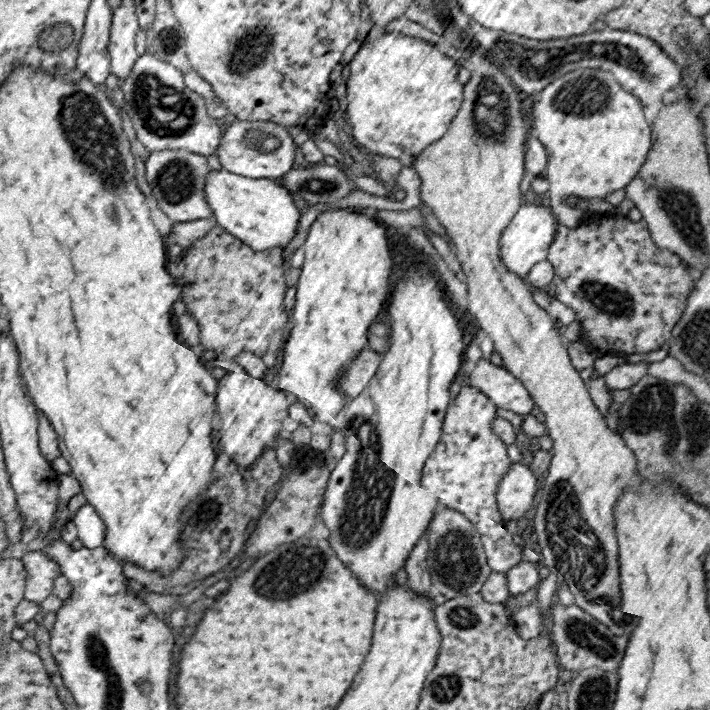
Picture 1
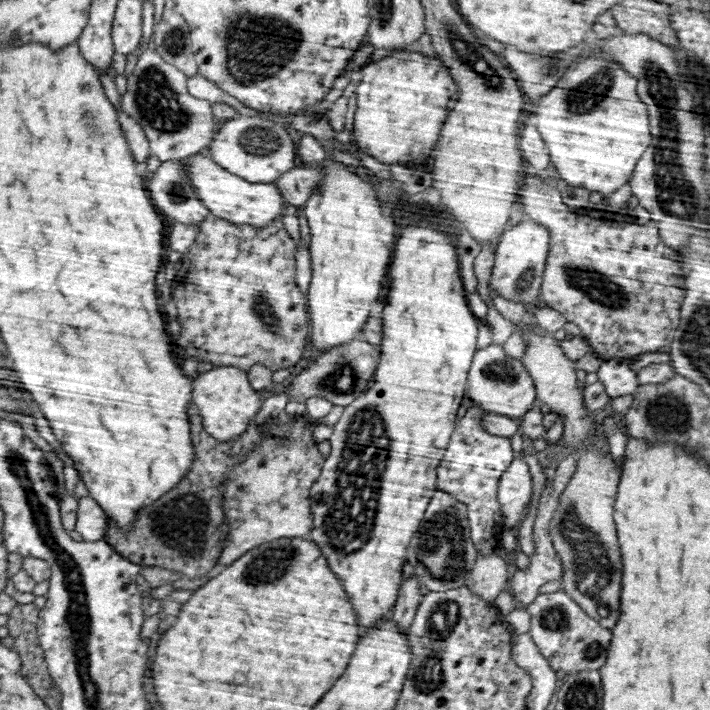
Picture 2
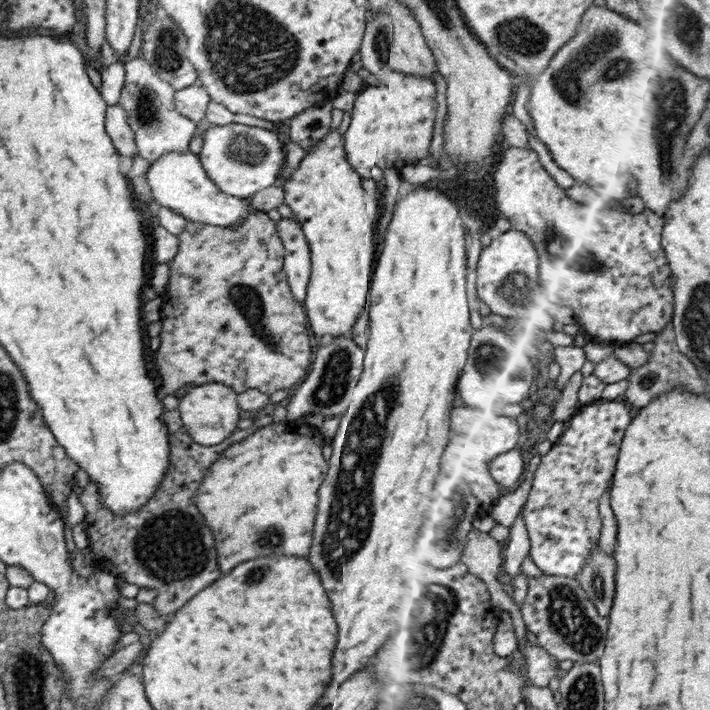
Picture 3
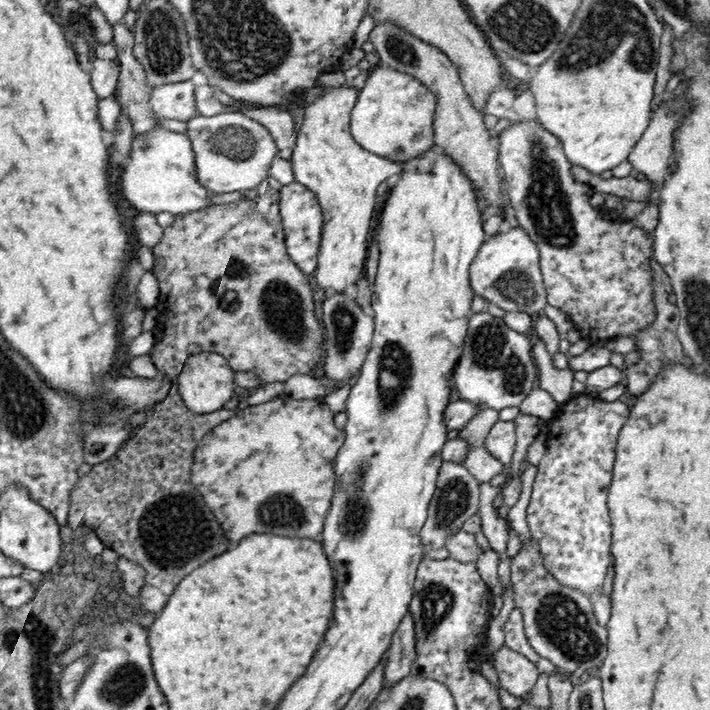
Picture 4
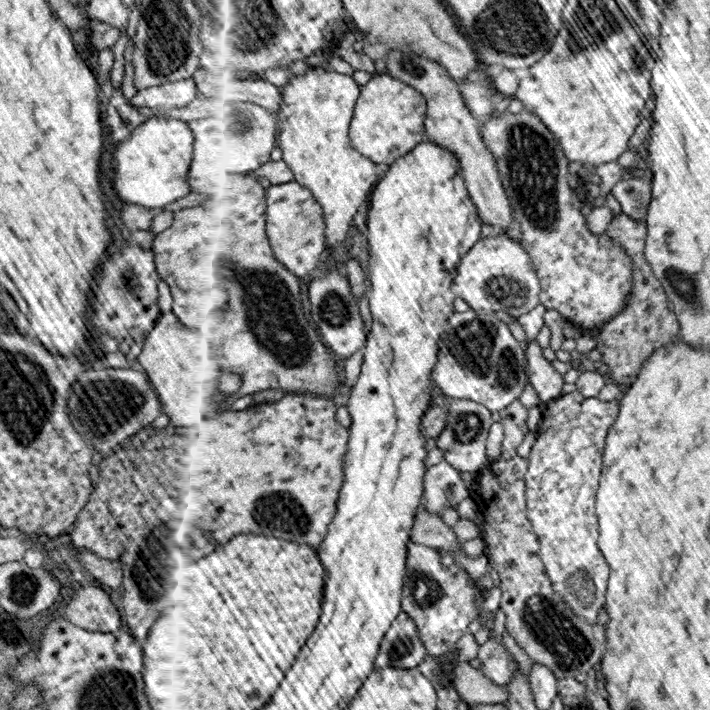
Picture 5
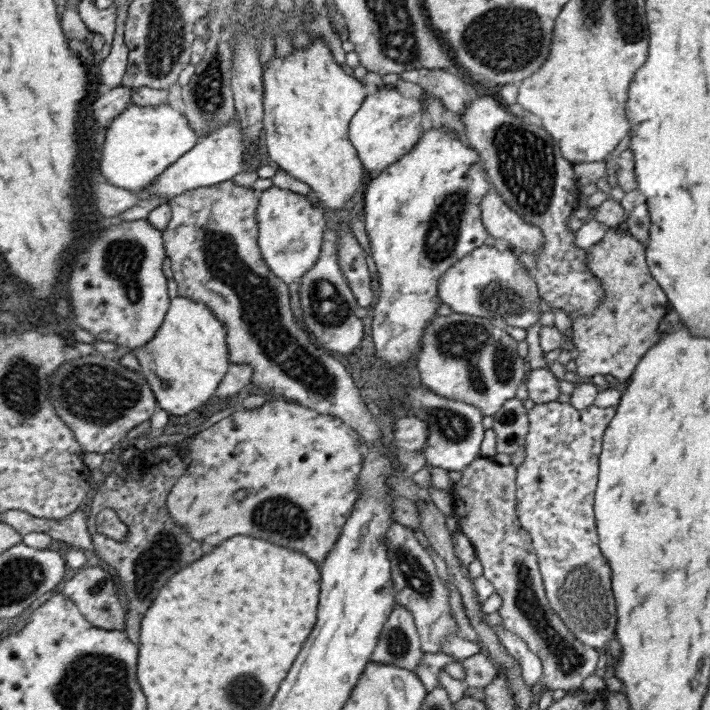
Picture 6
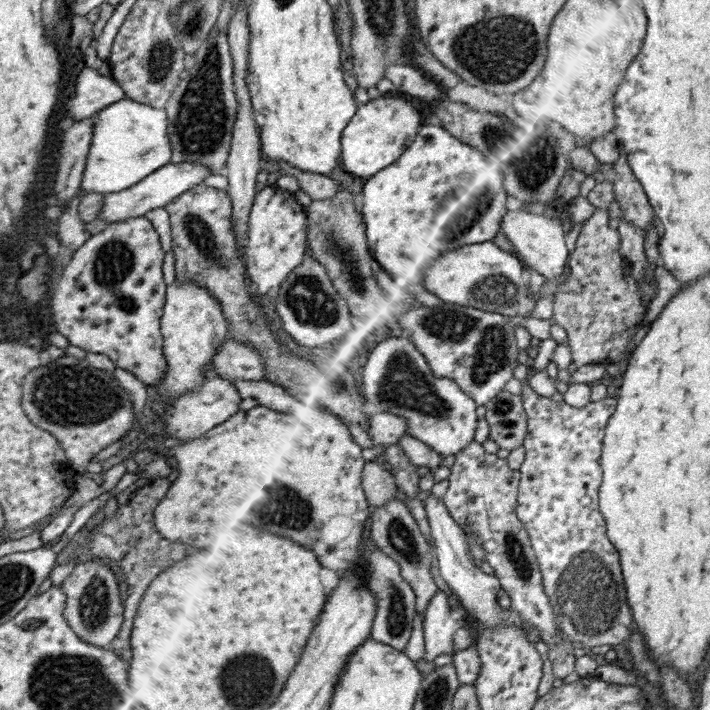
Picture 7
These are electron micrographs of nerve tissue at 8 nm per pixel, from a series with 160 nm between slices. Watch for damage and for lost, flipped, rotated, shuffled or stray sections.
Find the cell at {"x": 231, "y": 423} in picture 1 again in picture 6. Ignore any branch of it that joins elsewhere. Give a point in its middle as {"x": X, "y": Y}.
{"x": 184, "y": 362}

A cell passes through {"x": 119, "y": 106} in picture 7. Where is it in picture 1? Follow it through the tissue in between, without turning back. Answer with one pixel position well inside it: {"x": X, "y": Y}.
{"x": 260, "y": 213}

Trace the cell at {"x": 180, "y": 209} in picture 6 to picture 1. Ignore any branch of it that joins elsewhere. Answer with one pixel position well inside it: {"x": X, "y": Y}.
{"x": 236, "y": 296}

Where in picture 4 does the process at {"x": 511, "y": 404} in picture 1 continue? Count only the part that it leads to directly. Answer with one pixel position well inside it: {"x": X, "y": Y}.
{"x": 495, "y": 371}

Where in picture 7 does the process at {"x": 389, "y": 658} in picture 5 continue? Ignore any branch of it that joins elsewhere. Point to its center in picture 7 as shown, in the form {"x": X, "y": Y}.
{"x": 395, "y": 601}

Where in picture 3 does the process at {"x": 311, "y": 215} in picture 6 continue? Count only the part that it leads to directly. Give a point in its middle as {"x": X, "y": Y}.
{"x": 296, "y": 254}

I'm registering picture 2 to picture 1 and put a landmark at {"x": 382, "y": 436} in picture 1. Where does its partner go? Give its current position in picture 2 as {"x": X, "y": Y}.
{"x": 392, "y": 441}

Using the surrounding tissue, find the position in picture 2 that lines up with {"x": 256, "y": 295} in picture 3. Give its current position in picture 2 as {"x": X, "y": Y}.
{"x": 259, "y": 281}

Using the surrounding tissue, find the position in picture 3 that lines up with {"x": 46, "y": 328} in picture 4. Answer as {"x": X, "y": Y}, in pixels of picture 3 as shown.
{"x": 48, "y": 332}

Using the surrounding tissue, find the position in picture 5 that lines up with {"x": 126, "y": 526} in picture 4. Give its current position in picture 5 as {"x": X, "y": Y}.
{"x": 121, "y": 544}

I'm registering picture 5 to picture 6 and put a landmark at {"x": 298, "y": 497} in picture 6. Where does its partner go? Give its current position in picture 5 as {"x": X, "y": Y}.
{"x": 298, "y": 489}

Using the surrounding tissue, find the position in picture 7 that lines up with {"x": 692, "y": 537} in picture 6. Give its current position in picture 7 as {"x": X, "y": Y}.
{"x": 696, "y": 531}

